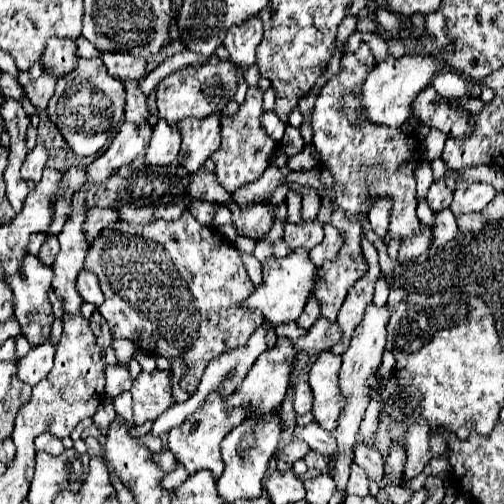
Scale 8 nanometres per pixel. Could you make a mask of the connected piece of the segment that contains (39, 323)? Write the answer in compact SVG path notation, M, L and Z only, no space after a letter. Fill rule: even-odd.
M26 255L24 261L20 263L20 269L16 275L6 277L8 285L14 291L14 315L18 319L18 323L22 325L22 335L32 343L32 345L40 345L44 341L48 341L52 323L54 323L54 313L52 313L52 305L48 299L48 293L52 291L52 279L54 279L54 271L52 267L44 265L36 255ZM34 313L32 321L28 319L28 315Z

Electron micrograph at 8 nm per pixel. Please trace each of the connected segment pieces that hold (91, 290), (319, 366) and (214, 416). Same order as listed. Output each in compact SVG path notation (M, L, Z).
M80 271L78 279L76 279L76 289L78 289L78 293L80 293L80 297L84 301L94 303L96 307L104 301L104 295L102 295L102 289L98 285L98 279L90 271Z
M330 349L320 351L318 359L310 369L310 387L314 391L314 419L324 429L336 429L336 421L346 405L346 399L340 391L338 369L342 357L334 355Z
M212 391L190 419L186 419L182 425L174 427L168 433L168 449L176 455L176 459L180 463L186 465L190 475L200 469L210 469L214 473L214 477L220 477L220 473L224 469L224 461L220 455L220 441L224 439L224 435L230 429L234 429L236 425L240 425L240 421L244 421L246 413L248 413L248 407L228 409L226 397L220 395L220 391Z

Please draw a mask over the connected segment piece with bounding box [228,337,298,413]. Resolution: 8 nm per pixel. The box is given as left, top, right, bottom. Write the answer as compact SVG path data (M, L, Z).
M278 337L274 347L268 347L264 353L260 353L256 363L252 365L252 369L244 377L242 385L230 397L228 405L242 403L242 405L248 405L250 411L258 411L258 413L268 413L272 409L278 409L282 399L284 399L284 395L286 395L286 389L288 389L288 383L290 383L290 375L292 375L292 371L298 365L296 355L298 355L298 351L296 351L294 343L288 337Z

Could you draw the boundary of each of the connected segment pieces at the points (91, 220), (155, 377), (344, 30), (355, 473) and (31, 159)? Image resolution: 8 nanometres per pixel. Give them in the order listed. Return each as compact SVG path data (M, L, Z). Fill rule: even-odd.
M92 207L88 211L88 221L84 223L84 233L88 237L88 245L94 241L96 233L100 233L100 229L104 229L110 221L118 221L116 207Z
M142 371L130 389L134 399L134 423L142 425L144 421L158 419L166 409L170 409L176 399L172 391L172 373L170 371Z
M348 15L342 20L338 27L336 45L343 54L347 52L346 42L348 37L356 31L357 22L358 19L356 16Z
M352 463L352 467L350 467L350 479L346 485L346 493L348 495L360 495L360 497L368 495L368 475L356 463Z
M36 145L24 159L22 163L22 177L24 179L32 179L34 183L40 181L44 165L48 161L48 149L44 145Z

